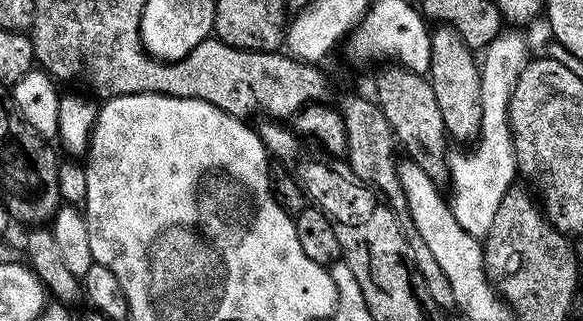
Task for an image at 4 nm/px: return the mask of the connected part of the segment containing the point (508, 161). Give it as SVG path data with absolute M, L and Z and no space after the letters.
M506 30L484 48L479 63L483 121L481 134L472 144L473 151L457 149L461 151L454 155L452 152L447 159L447 183L453 186L453 196L450 194L447 199L449 208L453 211L455 221L467 233L478 237L484 237L491 229L491 221L495 221L495 212L499 209L499 201L503 201L503 193L514 186L516 179L513 178L519 175L517 155L513 152L513 131L509 127L509 98L517 78L531 58L531 52L524 37L513 31L516 30Z

